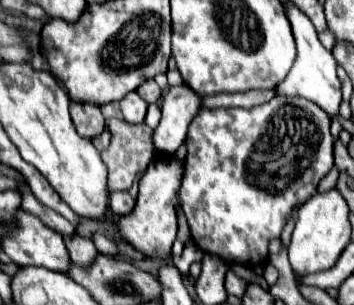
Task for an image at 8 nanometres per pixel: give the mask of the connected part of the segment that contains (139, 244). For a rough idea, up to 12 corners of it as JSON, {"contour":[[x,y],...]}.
{"contour":[[154,158],[134,210],[106,220],[144,256],[166,258],[178,230],[180,162]]}

